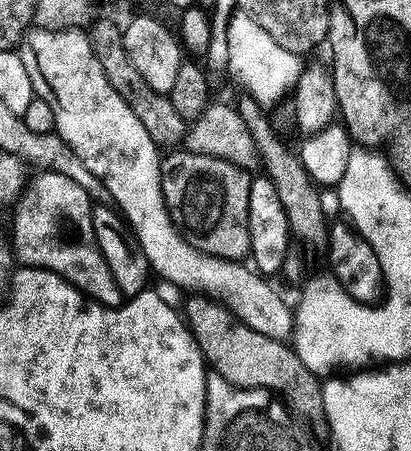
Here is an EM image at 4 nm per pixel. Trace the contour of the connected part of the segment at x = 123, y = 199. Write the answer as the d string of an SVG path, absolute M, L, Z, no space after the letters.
M40 26L36 30L37 32L29 31L18 45L20 57L26 66L26 74L40 72L40 76L44 76L44 84L48 84L48 92L52 92L52 96L48 96L46 102L60 104L60 108L56 108L54 112L55 131L59 139L67 144L73 154L80 159L85 173L89 177L97 176L101 186L112 195L111 203L127 220L133 236L140 243L140 249L146 254L151 271L155 275L157 272L162 279L169 280L170 283L177 284L180 288L192 288L188 290L195 290L200 294L211 294L217 301L222 302L223 307L229 308L234 313L239 323L244 324L255 335L269 336L271 340L281 342L287 341L293 335L296 317L290 304L288 308L287 302L268 285L271 283L265 277L249 267L247 263L223 260L217 256L206 256L193 241L191 244L190 241L183 240L183 238L188 238L182 235L181 229L170 218L162 194L161 149L151 140L146 127L142 126L142 122L135 116L134 110L124 100L122 94L114 90L114 86L110 84L102 63L96 57L89 33L79 27L62 27L53 30Z

